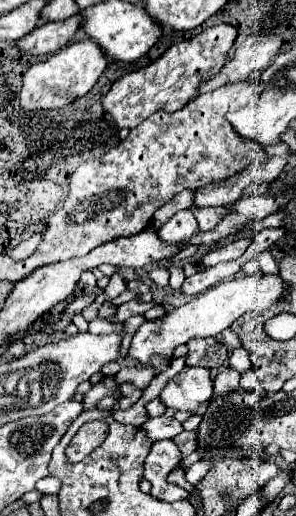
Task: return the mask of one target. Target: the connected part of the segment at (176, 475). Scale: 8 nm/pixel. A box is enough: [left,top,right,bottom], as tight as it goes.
[168,468,196,494]

